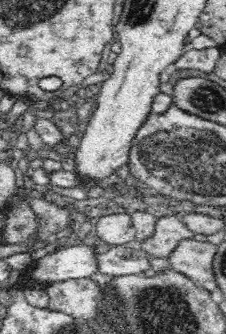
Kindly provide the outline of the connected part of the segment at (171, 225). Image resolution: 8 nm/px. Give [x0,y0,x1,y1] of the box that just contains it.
[140,215,194,257]

